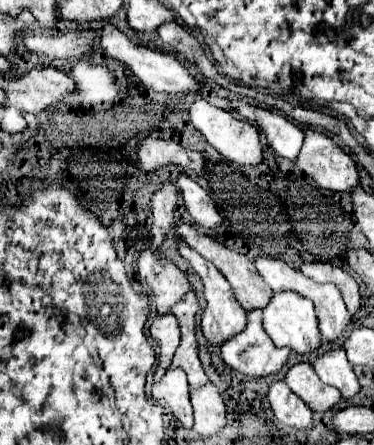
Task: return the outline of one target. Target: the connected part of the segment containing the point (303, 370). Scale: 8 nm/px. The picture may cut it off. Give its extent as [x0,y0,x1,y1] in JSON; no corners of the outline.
[286,363,342,413]

